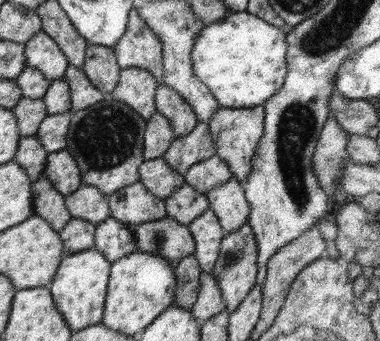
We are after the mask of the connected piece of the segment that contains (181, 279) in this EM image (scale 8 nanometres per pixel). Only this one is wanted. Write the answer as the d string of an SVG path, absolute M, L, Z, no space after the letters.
M194 254L184 257L182 260L178 261L175 264L174 279L177 280L177 283L174 287L173 305L189 310L193 309L200 288L201 272L201 268L199 267L199 264L197 263L197 258L194 256Z

